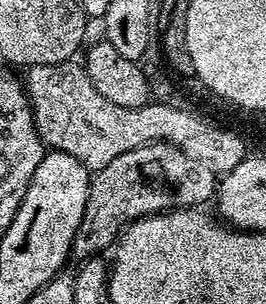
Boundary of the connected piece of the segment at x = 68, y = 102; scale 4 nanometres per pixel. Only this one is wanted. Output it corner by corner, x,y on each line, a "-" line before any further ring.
77,60
30,66
26,74
29,75
24,75
23,85
29,95
29,105
33,107
41,141
49,150
75,156
91,172
102,170
117,156
149,142
169,143
181,136
177,134
177,126
198,121
192,109
171,108
156,100
143,108
119,108
119,104
111,104
107,96
95,92
91,76
87,76
84,65

